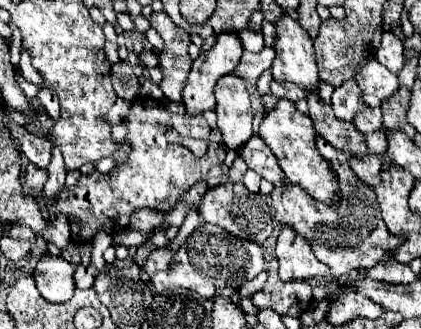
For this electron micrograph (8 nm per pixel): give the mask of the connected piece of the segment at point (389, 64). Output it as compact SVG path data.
M383 33L383 39L375 53L375 59L381 65L385 65L391 73L401 71L401 67L405 65L405 47L403 47L401 39L391 33Z

